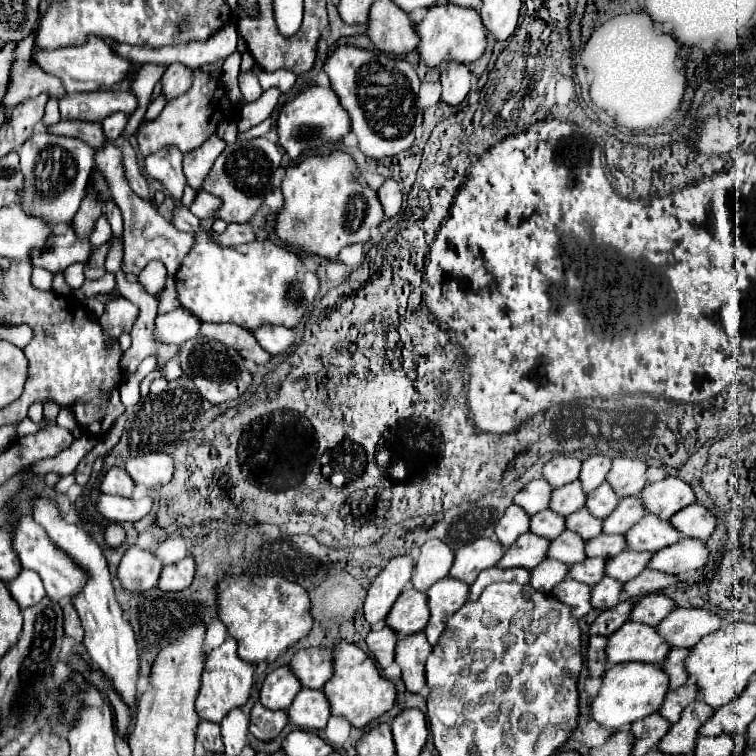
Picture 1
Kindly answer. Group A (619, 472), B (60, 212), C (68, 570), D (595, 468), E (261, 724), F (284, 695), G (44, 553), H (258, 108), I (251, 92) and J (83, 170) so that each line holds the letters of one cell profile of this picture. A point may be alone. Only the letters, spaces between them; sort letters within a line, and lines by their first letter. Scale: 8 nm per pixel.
A
B J
C G
D
E
F
H
I

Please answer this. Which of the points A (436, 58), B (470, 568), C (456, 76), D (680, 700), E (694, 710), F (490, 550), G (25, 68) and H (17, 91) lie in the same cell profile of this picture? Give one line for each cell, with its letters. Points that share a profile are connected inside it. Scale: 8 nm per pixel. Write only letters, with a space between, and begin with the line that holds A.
A
B F
C
D
E
G H

